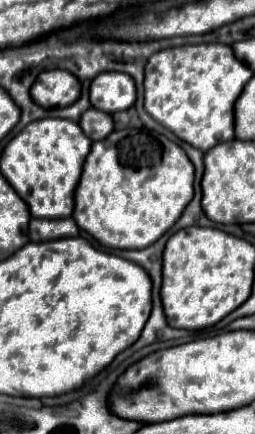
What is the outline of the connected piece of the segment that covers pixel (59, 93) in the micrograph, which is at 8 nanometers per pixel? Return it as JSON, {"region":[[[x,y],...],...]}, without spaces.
{"region":[[[49,70],[35,80],[31,96],[43,108],[65,108],[79,100],[81,84],[71,72]]]}

